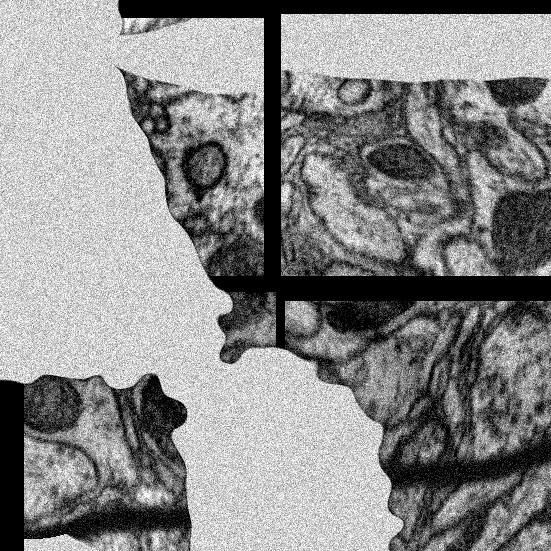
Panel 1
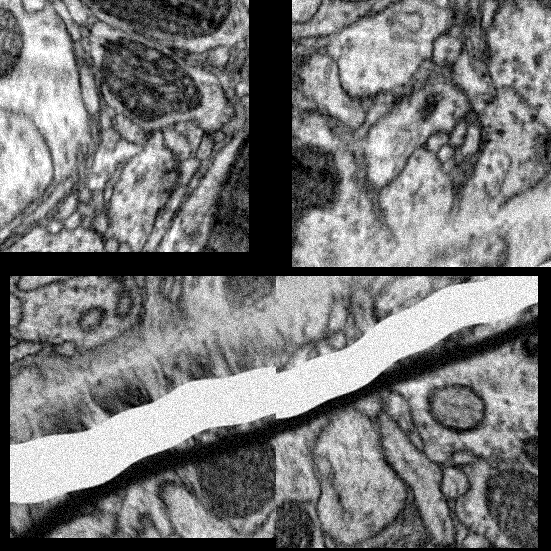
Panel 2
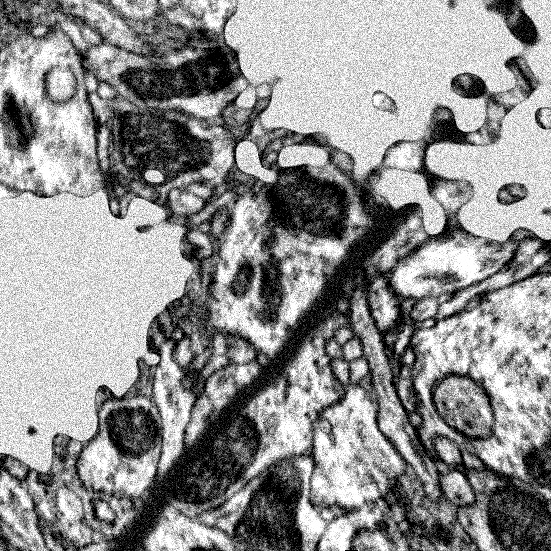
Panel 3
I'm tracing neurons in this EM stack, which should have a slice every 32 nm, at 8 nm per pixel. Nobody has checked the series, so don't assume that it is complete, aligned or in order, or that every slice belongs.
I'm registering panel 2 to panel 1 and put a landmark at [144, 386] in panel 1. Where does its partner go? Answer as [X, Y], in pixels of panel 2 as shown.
[111, 42]

